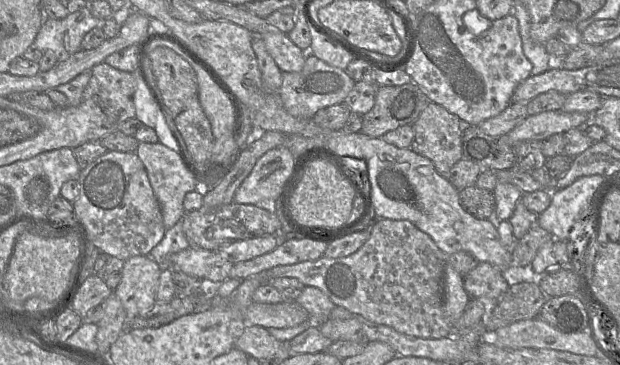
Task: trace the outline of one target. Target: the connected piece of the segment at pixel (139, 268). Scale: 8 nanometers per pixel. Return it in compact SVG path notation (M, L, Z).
M149 255L133 256L124 262L121 281L113 292L121 301L128 318L145 315L153 308L162 269Z

